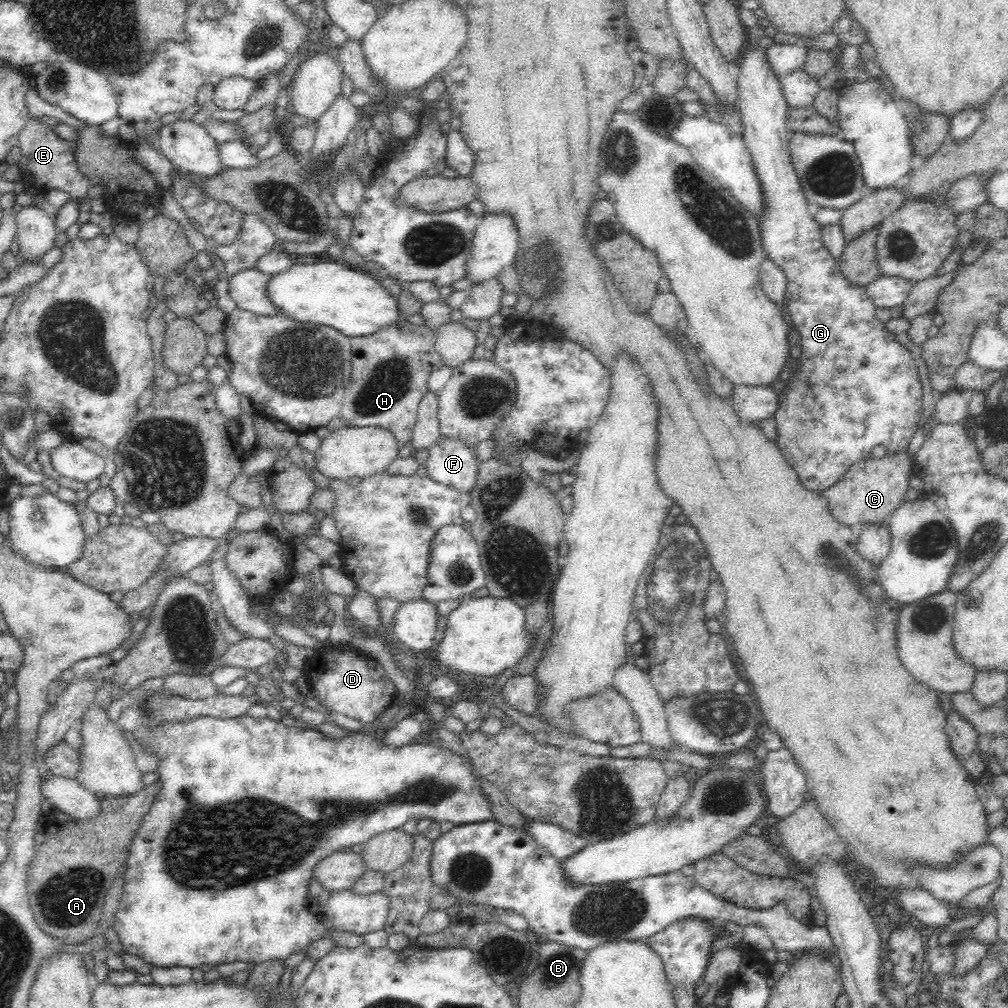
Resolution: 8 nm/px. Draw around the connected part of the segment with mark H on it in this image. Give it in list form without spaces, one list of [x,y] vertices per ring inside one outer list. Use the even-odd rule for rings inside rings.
[[[406,318],[382,326],[380,330],[363,337],[351,338],[351,379],[347,384],[339,416],[344,419],[346,427],[373,426],[390,431],[396,439],[396,445],[402,448],[411,442],[417,421],[417,407],[427,393],[426,382],[433,370],[443,366],[440,355],[434,348],[435,331],[426,325],[414,325]]]

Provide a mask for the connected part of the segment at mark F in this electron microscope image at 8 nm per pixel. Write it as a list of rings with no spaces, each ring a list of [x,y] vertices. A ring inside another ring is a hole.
[[[440,437],[429,449],[429,456],[425,460],[424,467],[428,471],[428,477],[439,484],[454,488],[456,490],[470,493],[476,485],[476,476],[480,464],[476,461],[476,452],[472,445],[450,437]]]

